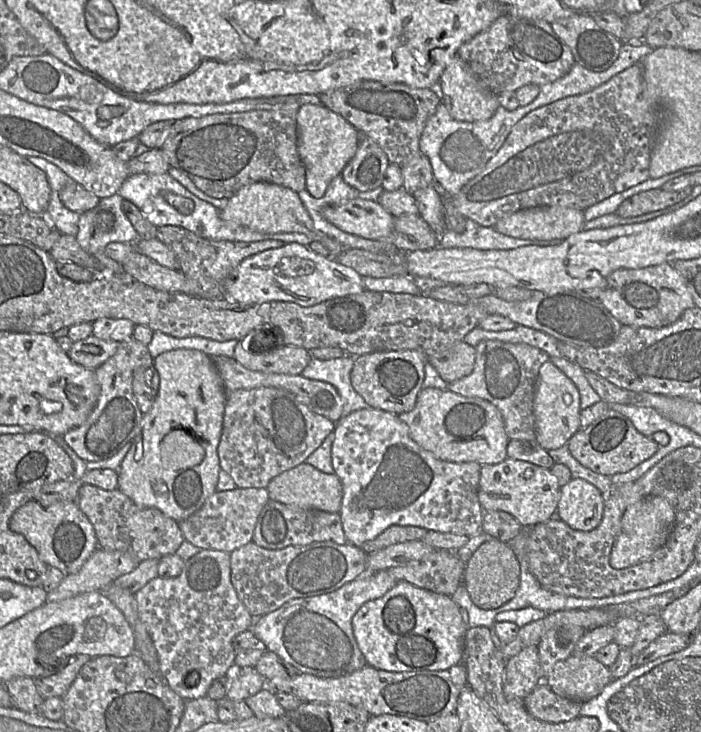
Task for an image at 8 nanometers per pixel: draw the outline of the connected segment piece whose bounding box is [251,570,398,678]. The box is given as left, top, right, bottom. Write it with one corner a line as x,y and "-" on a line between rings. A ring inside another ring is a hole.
386,570
365,572
356,580
341,588
319,596
291,600
279,609
257,618
251,630
268,651
277,654
283,661
295,667
302,674
311,674
320,678
337,678
349,675
367,665
366,659
358,647
352,629
352,619
360,607
368,601
383,597
394,588
398,581

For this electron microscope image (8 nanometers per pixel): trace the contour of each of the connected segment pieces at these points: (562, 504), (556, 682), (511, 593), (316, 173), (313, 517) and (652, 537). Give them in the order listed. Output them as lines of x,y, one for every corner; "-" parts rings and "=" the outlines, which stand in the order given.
572,479
561,488
556,516
578,531
592,531
603,518
603,495
593,484
=
576,654
556,663
544,677
553,693
583,703
599,695
611,681
608,667
594,656
=
491,539
482,544
466,562
462,584
477,607
493,610
515,596
520,583
520,573
520,563
509,544
=
305,104
297,113
297,150
306,170
306,191
314,198
324,196
331,181
354,157
360,133
342,116
324,105
=
270,499
258,517
252,541
269,550
280,550
288,546
305,546
324,541
339,545
349,544
343,531
340,512
329,513
317,509
302,509
=
649,496
630,505
622,517
621,532
611,550
610,566
624,569
651,557
666,543
674,522
673,507
668,500
660,496

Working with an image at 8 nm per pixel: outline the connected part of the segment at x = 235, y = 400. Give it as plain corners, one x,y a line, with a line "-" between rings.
274,387
227,394
217,447
220,467
238,488
267,488
269,482
306,459
335,430
336,423
312,412
295,394

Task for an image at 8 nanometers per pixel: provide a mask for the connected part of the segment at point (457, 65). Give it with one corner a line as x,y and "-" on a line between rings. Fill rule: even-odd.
458,56
449,62
439,81
443,102
454,120
487,120
500,107
498,95
488,91

